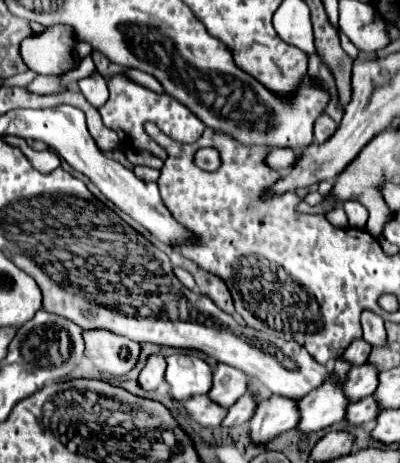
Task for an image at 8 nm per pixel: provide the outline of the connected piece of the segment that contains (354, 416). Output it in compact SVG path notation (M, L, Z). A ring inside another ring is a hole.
M364 397L358 403L348 405L346 421L350 425L362 425L364 423L364 425L368 425L368 431L370 431L372 425L376 423L376 413L378 413L378 409L376 409L374 397Z

